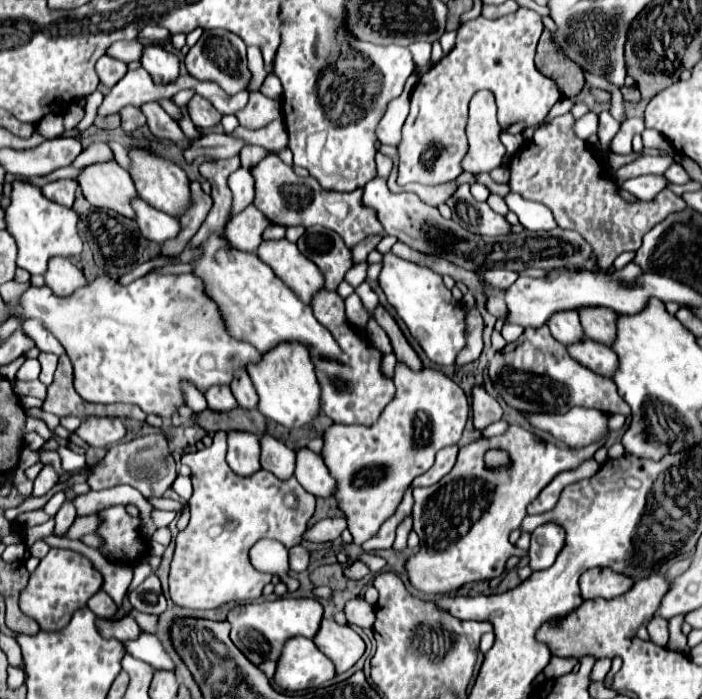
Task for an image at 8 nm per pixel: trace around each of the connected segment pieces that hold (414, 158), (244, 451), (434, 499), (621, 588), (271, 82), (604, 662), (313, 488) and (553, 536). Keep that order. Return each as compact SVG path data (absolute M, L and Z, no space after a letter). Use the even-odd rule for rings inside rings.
M519 9L511 15L503 15L495 21L489 21L485 17L477 17L473 21L467 21L461 25L457 43L449 55L445 55L439 63L435 63L415 85L415 91L411 93L411 109L403 123L403 143L399 145L399 177L397 185L407 183L421 183L421 185L439 185L445 181L451 181L461 175L459 163L463 155L467 153L467 137L465 137L465 125L467 125L467 105L473 93L479 89L489 89L495 95L497 103L497 119L503 131L507 133L523 133L527 127L537 125L549 109L561 99L561 93L557 89L557 83L549 77L541 75L535 69L533 57L537 41L543 33L541 15L529 9Z
M247 431L227 433L227 465L237 475L251 475L261 469L259 465L259 439Z
M511 425L503 435L491 439L481 437L461 447L449 475L431 487L413 489L413 527L419 527L421 549L405 561L411 587L421 593L441 595L457 591L465 583L499 577L505 569L505 561L515 553L515 547L509 543L509 533L519 529L527 515L525 507L557 473L575 469L581 461L592 458L603 443L605 439L580 449L559 448L541 441L519 425ZM489 449L505 449L511 455L513 467L509 467L509 471L487 469L483 455Z
M587 569L579 577L579 589L583 599L595 599L595 597L613 599L631 589L631 585L633 585L631 579L607 569Z
M273 73L267 75L267 79L263 81L263 85L261 85L259 91L261 91L265 97L271 97L271 99L281 99L281 95L283 95L281 81L279 81Z
M599 659L595 661L595 667L593 667L593 681L603 681L607 671L611 669L611 659Z
M309 447L295 451L295 479L315 497L329 497L335 491L335 481L331 479L323 459Z
M545 523L531 531L531 549L529 549L529 567L531 571L541 571L553 565L557 553L565 545L565 529L557 523Z

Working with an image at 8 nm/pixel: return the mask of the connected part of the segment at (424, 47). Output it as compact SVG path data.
M423 41L413 43L413 45L409 45L409 51L411 51L413 63L417 67L427 67L429 65L429 57L431 57L431 45L429 43L423 43Z

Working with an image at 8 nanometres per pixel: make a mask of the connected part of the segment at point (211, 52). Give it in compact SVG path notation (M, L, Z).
M223 29L203 31L199 41L185 55L185 67L187 67L189 75L193 75L197 79L219 83L229 95L245 91L245 87L251 81L251 73L247 69L247 57L245 57L243 39L237 37L235 33L229 33L229 31L223 31Z

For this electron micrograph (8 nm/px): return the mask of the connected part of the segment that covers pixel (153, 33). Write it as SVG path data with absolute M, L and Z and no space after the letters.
M145 27L143 31L140 31L138 37L155 41L165 41L165 39L171 37L171 33L167 29L163 29L163 27Z

